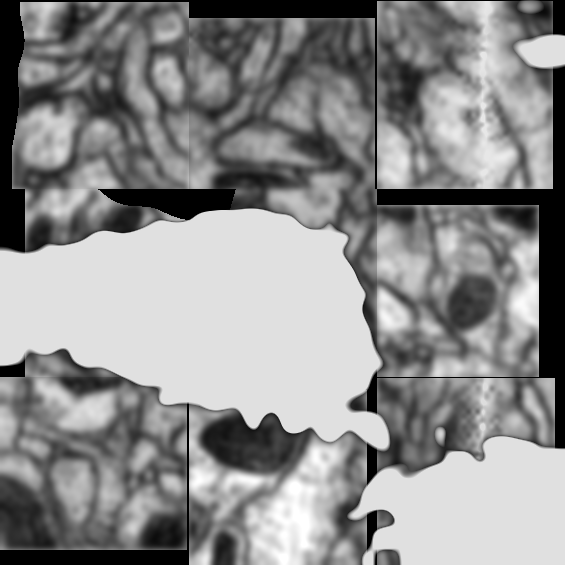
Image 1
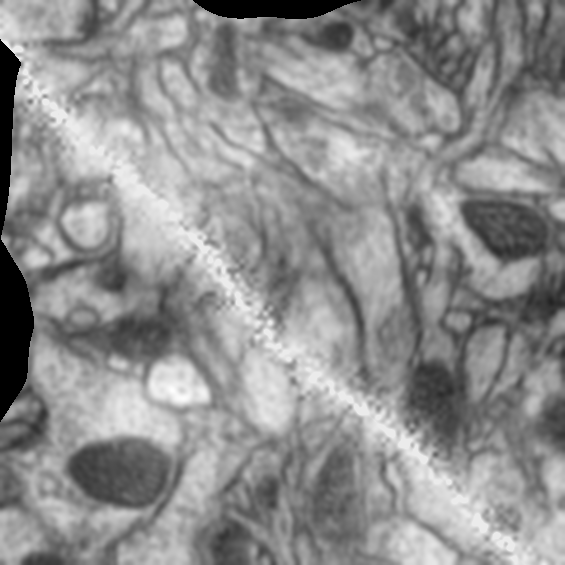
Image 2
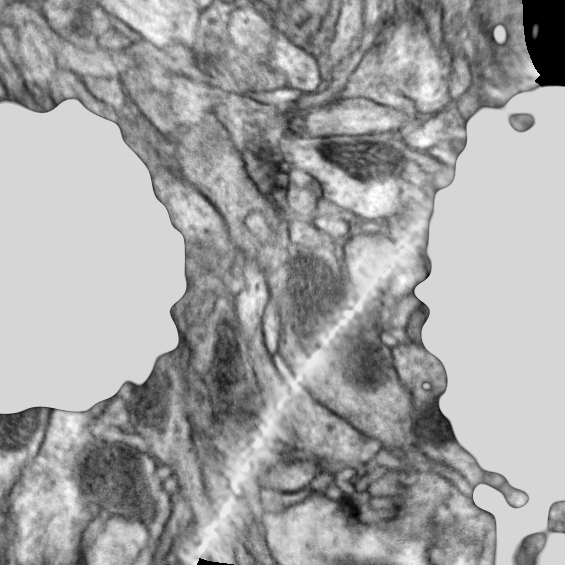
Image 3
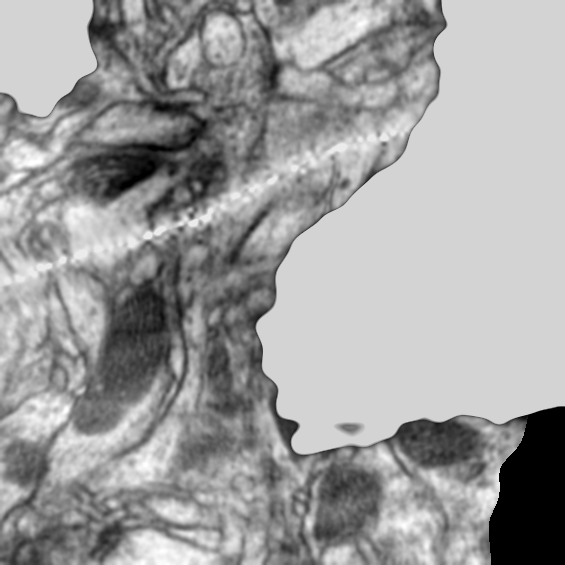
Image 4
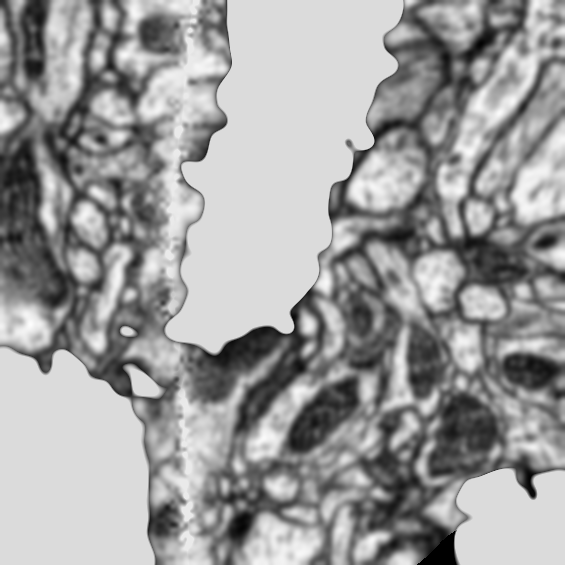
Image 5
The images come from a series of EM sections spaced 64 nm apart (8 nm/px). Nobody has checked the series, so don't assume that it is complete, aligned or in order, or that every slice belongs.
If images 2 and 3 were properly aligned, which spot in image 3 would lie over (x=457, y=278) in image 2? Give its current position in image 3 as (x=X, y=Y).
(x=320, y=196)

